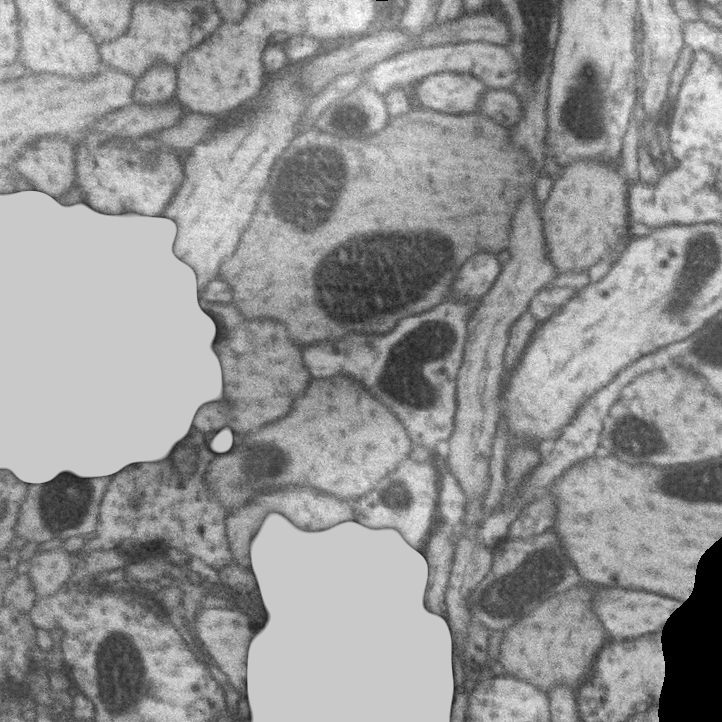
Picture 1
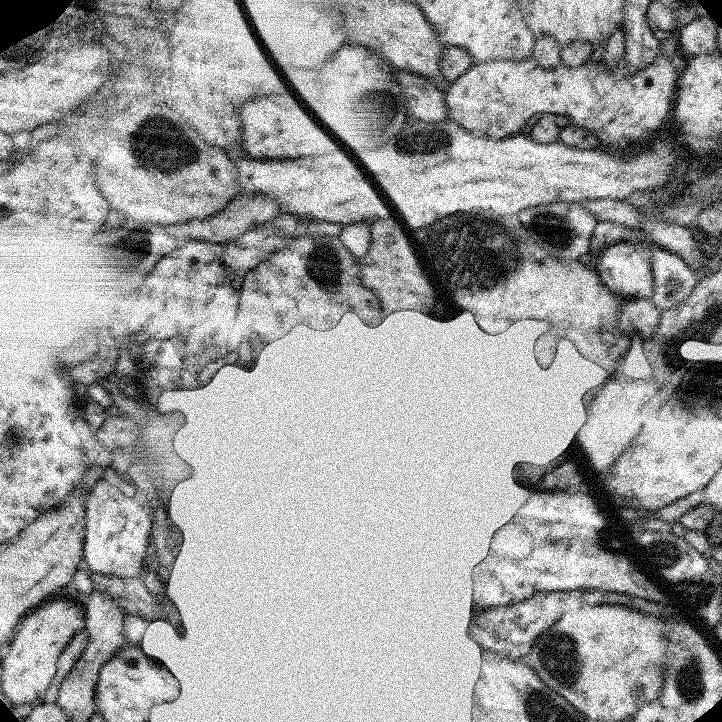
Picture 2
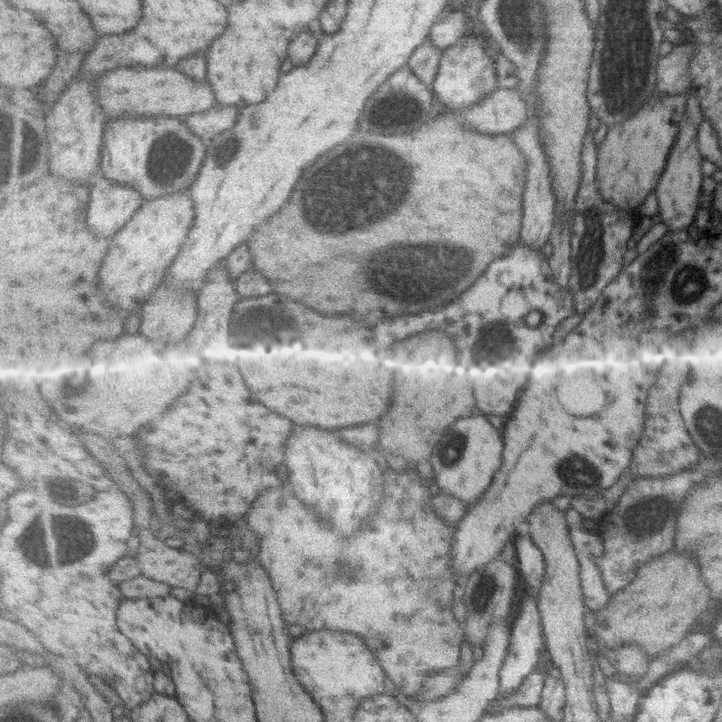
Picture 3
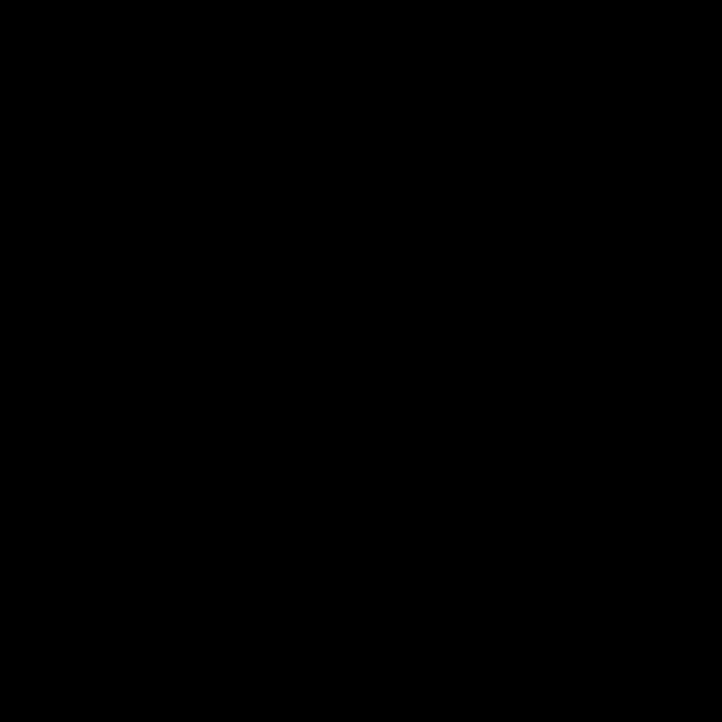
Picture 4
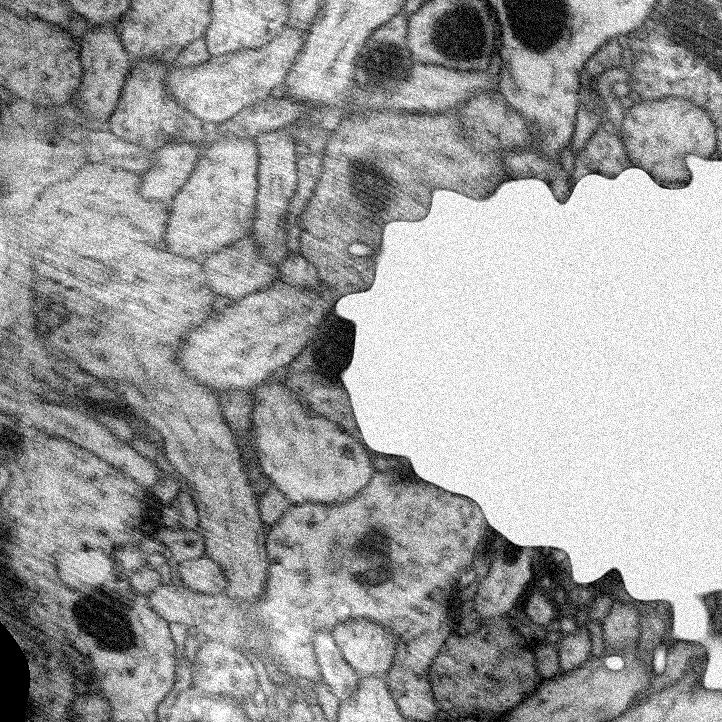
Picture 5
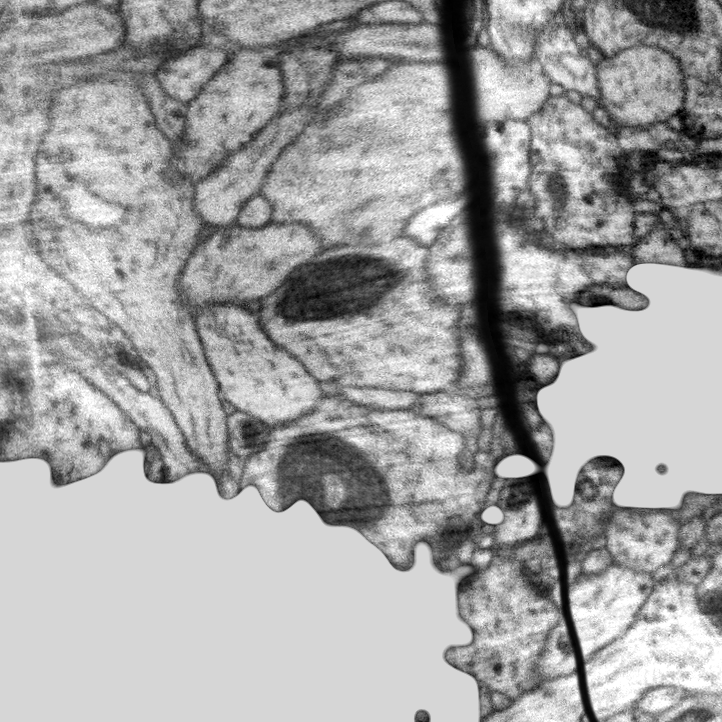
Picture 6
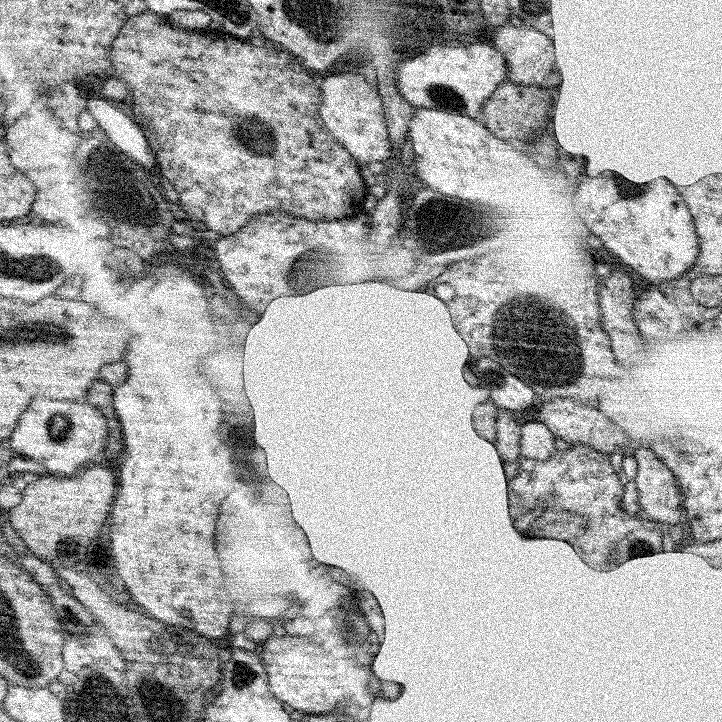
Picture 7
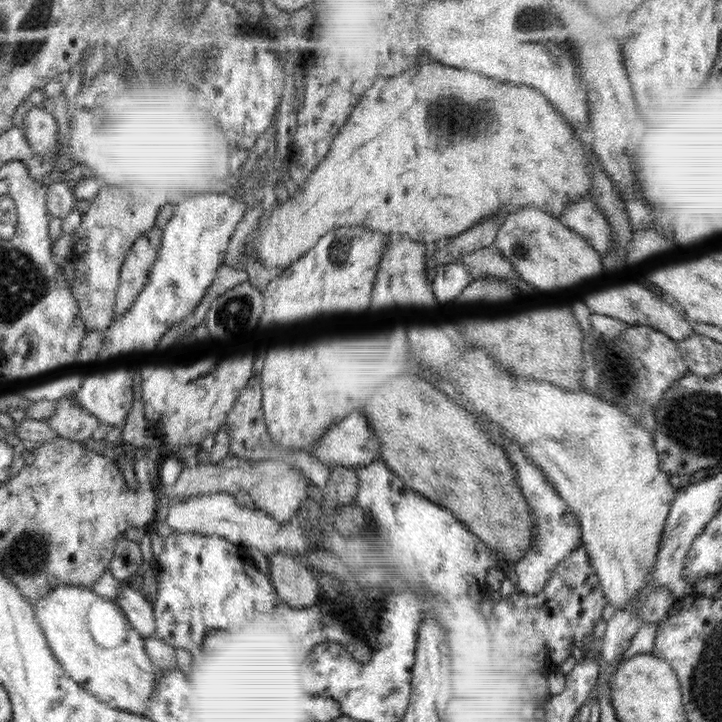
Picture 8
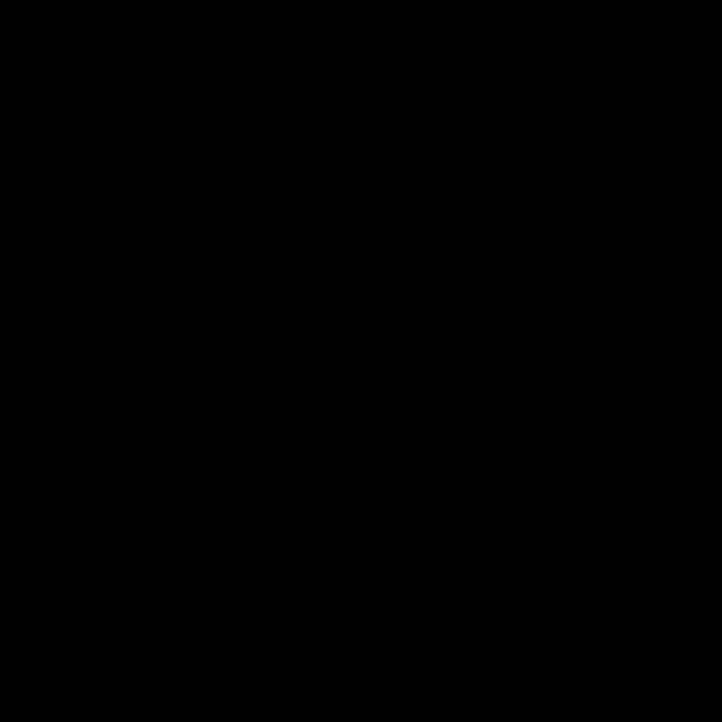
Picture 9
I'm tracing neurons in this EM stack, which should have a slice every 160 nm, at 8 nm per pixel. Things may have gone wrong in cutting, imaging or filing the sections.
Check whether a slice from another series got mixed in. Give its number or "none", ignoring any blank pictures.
7

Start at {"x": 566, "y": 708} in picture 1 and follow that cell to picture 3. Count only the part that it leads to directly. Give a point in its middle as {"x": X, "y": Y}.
{"x": 632, "y": 661}

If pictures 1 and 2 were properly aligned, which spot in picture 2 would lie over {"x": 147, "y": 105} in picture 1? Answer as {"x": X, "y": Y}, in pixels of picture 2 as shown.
{"x": 409, "y": 75}

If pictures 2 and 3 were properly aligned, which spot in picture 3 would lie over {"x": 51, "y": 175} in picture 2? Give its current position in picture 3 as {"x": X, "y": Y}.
{"x": 30, "y": 476}

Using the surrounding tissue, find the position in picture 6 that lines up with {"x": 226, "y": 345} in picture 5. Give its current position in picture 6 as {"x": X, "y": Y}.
{"x": 188, "y": 290}

